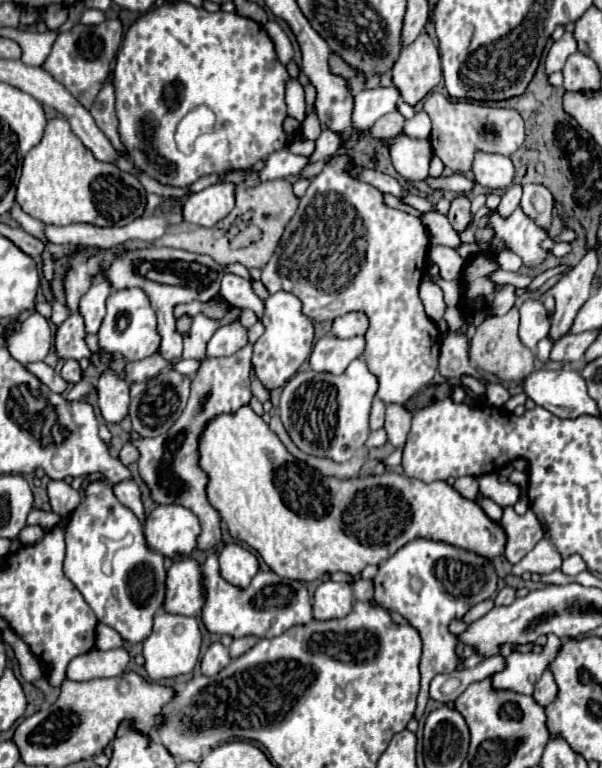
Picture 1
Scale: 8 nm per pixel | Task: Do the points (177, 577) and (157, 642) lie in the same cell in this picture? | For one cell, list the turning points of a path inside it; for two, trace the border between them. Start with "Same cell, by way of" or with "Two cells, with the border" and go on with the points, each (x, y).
Two cells, with the border (163, 610), (167, 611), (168, 613), (187, 615), (198, 618)

